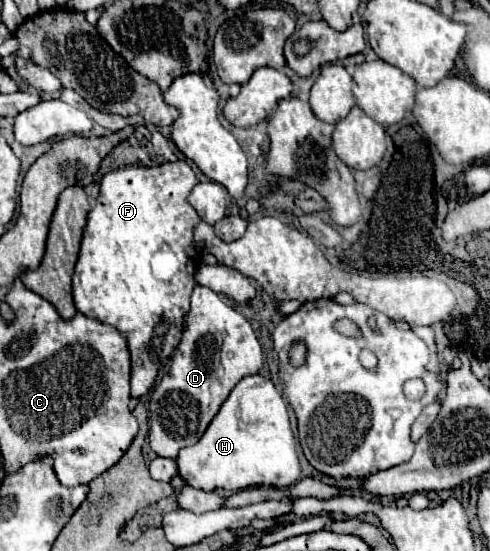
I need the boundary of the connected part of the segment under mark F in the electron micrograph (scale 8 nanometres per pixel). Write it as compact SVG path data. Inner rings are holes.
M177 160L177 162L165 162L161 166L151 166L151 168L141 168L141 166L121 166L119 170L113 170L109 174L103 176L101 180L101 192L97 198L95 208L89 212L87 216L87 226L83 232L83 242L81 242L81 252L79 252L79 260L75 266L75 274L73 274L73 301L77 312L81 312L87 318L99 320L103 324L109 324L113 328L117 328L129 344L129 352L131 352L131 396L133 398L141 398L143 394L149 392L149 388L153 386L159 368L165 364L165 360L171 356L171 352L177 348L179 340L181 340L181 332L183 332L183 320L185 314L189 312L189 298L191 292L195 288L193 282L193 272L197 268L197 262L189 256L189 252L197 252L195 244L193 244L193 226L199 222L197 212L191 208L191 204L187 202L191 190L195 188L197 178L195 172L191 170L191 166L185 160ZM159 254L171 254L169 260L157 260Z

